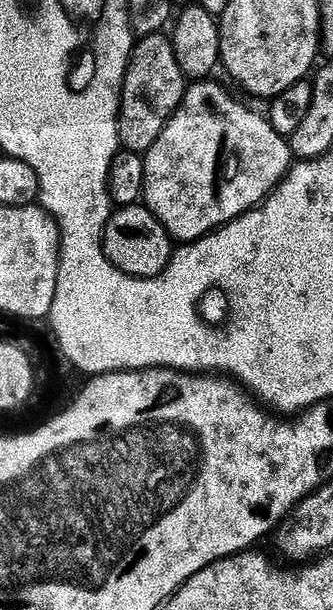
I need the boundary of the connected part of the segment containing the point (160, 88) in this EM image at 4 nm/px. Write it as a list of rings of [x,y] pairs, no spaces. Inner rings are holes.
[[[155,33],[139,38],[135,42],[132,59],[124,76],[124,86],[120,88],[120,143],[129,153],[147,153],[150,147],[162,135],[168,121],[179,109],[186,78],[174,59],[174,47],[171,36]]]

